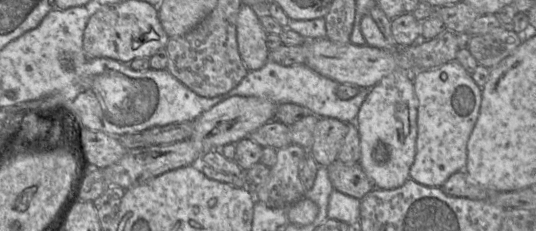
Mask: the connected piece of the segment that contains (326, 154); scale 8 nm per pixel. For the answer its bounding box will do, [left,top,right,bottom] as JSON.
[308,118,349,167]

